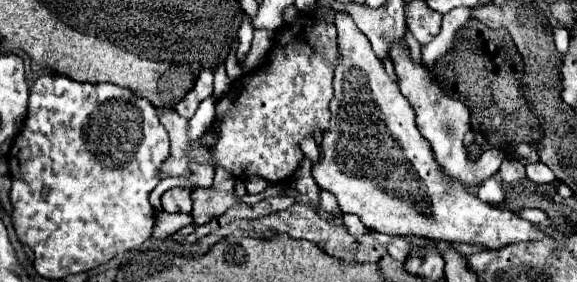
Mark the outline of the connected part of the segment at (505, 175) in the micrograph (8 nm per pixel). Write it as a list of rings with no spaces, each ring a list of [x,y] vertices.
[[[502,162],[502,166],[500,166],[500,170],[498,170],[498,176],[506,182],[506,184],[510,184],[510,182],[516,182],[516,180],[520,180],[520,178],[524,178],[524,166],[520,164],[520,162]]]

